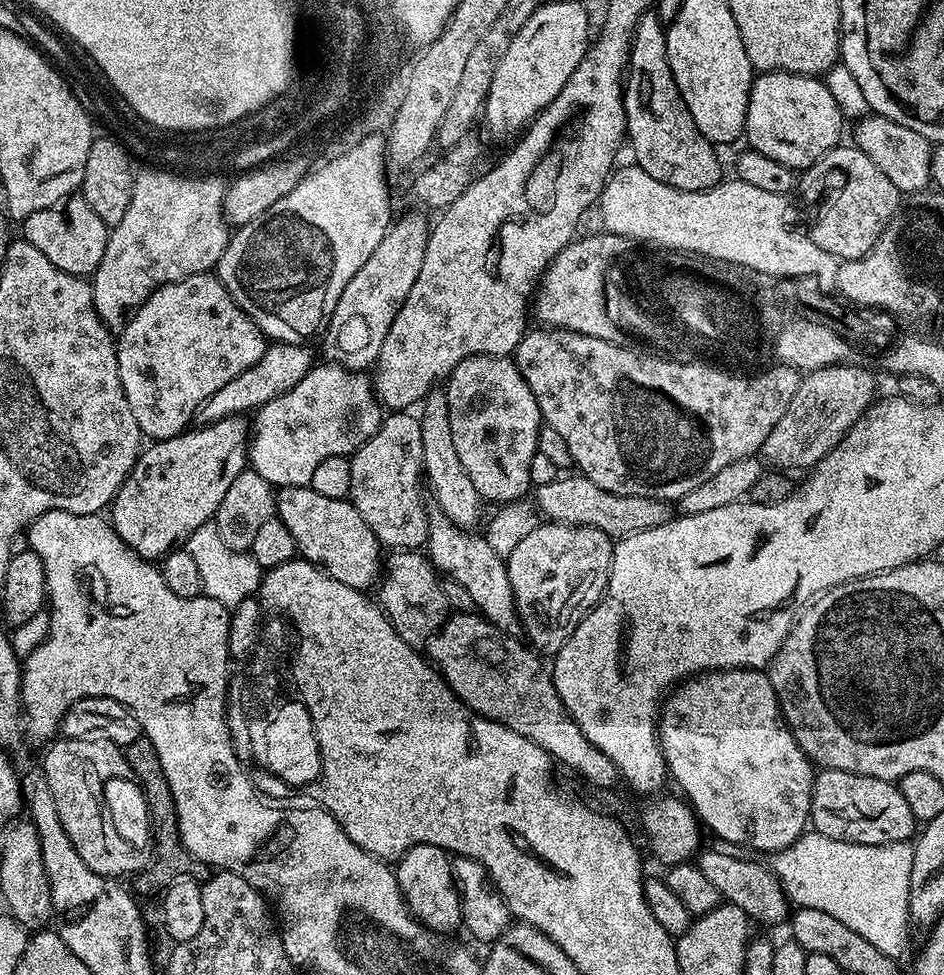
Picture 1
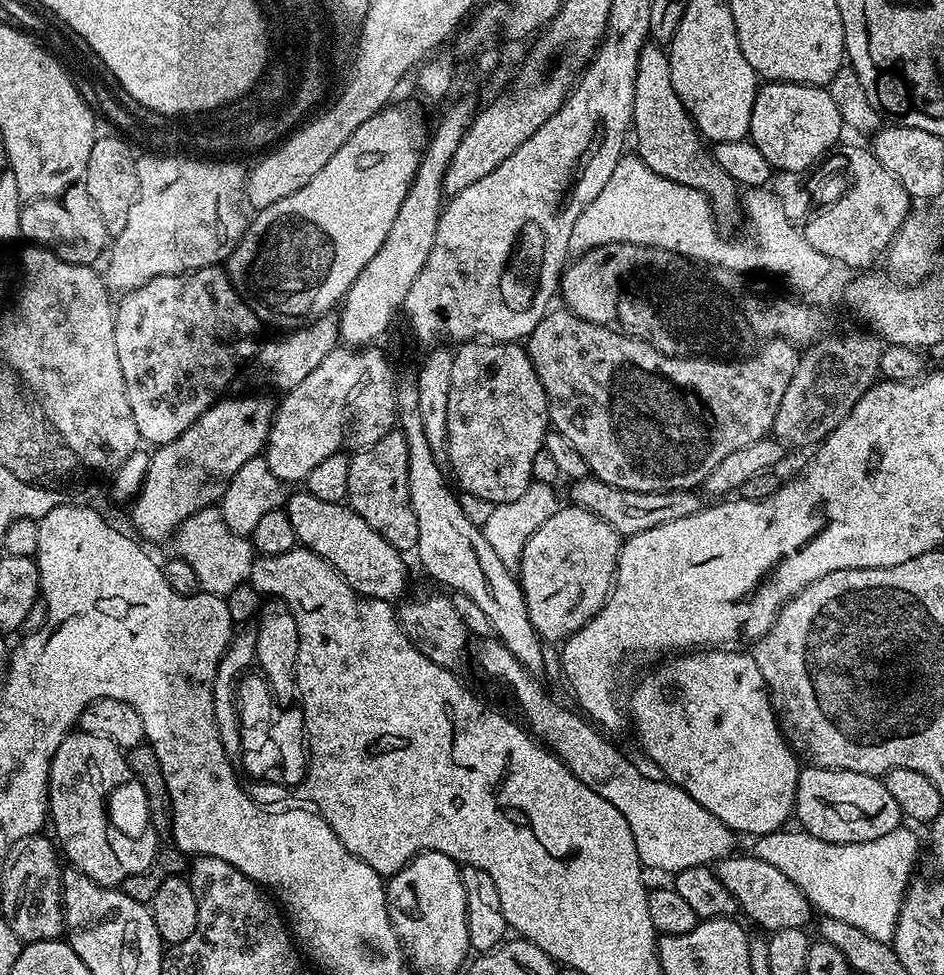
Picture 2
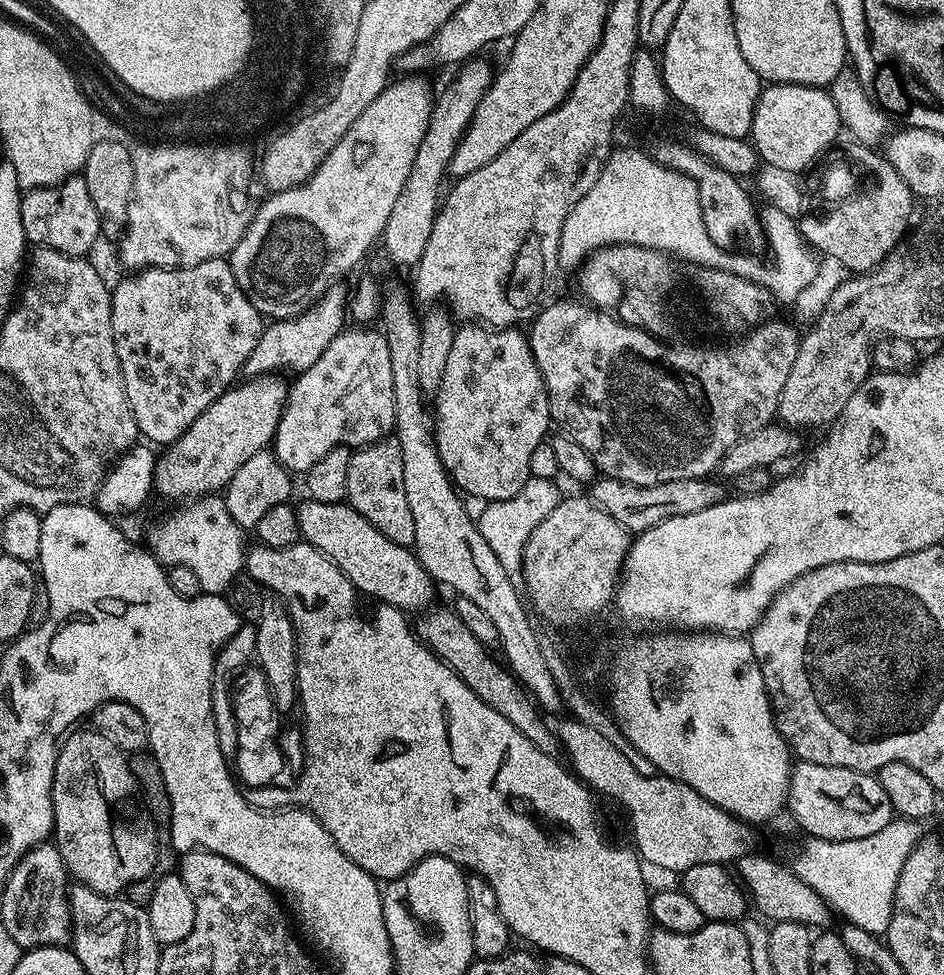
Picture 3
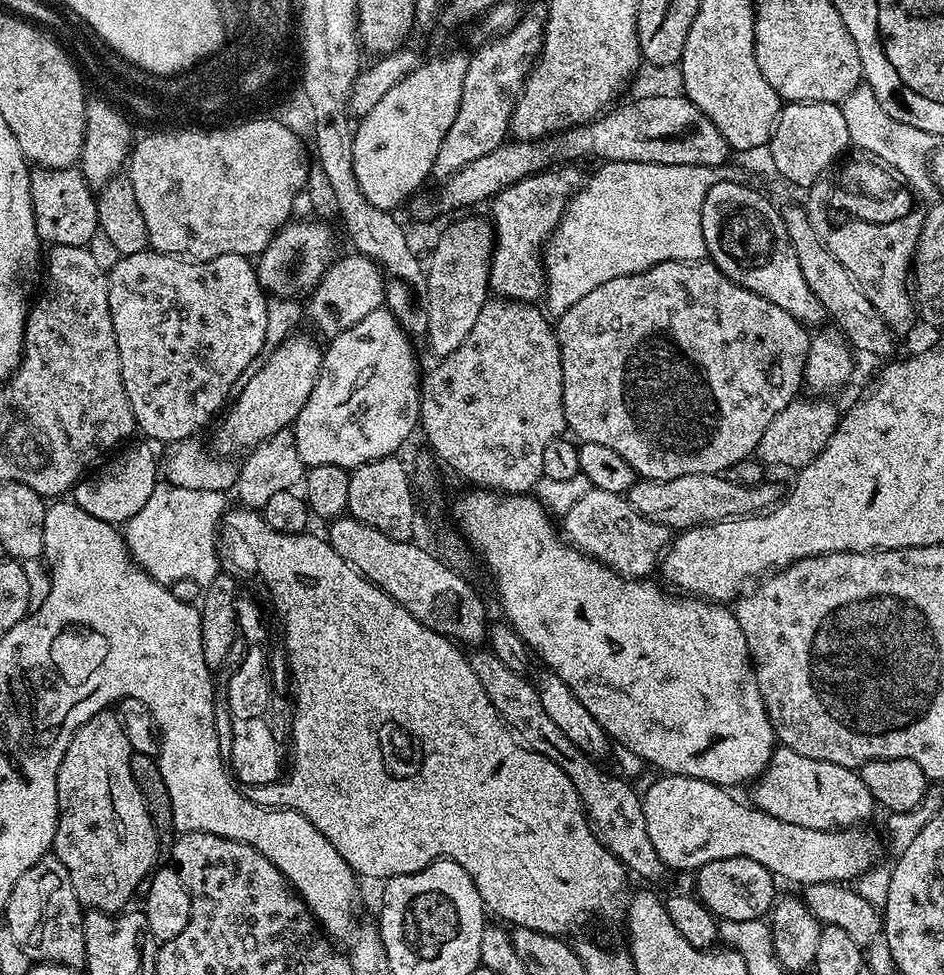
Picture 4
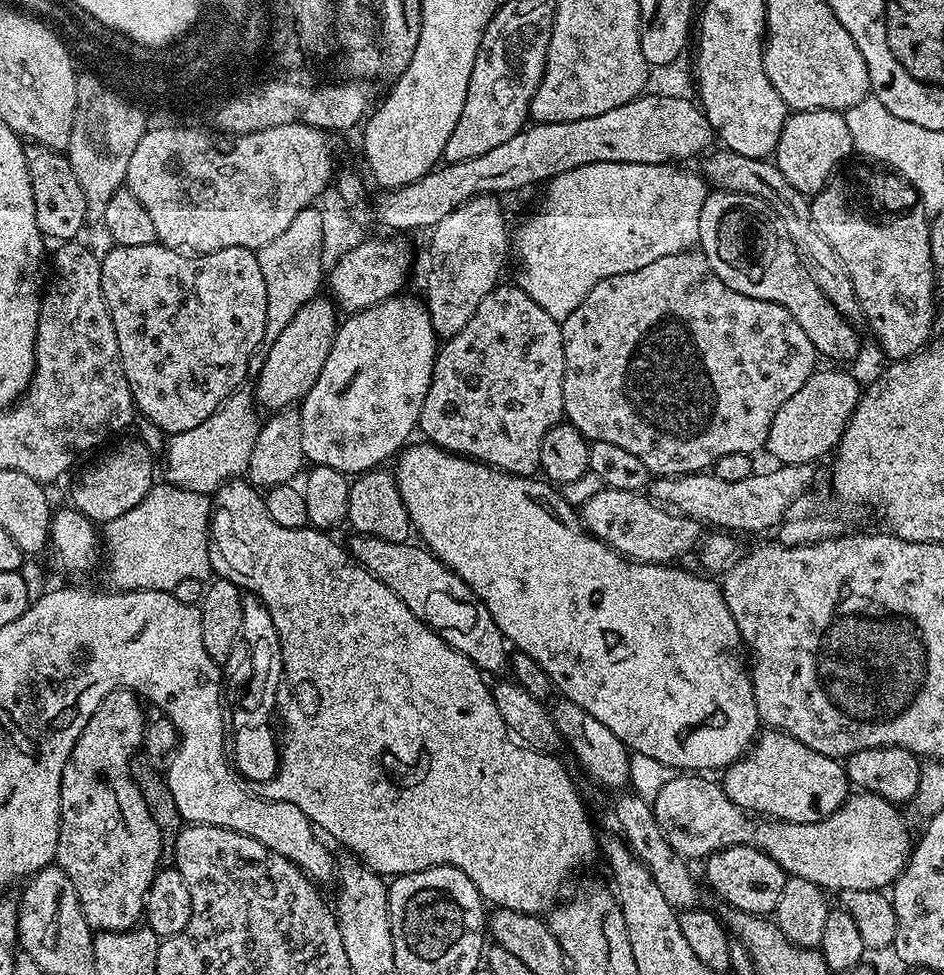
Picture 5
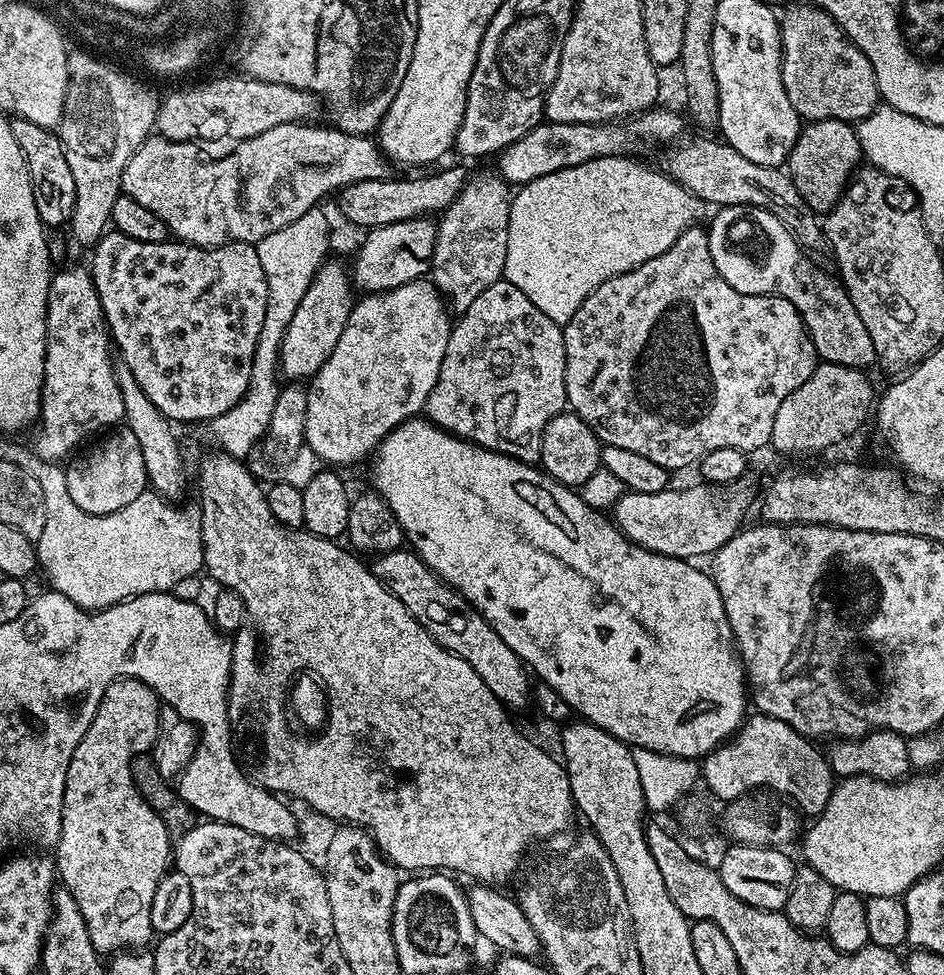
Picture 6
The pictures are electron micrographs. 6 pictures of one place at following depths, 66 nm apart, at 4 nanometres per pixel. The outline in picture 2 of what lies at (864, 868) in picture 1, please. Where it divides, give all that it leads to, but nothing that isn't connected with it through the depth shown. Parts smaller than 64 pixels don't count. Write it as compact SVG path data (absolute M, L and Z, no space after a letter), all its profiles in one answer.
M907 826L890 830L890 834L874 838L874 842L857 844L831 844L803 830L788 831L755 837L750 855L770 862L770 866L778 866L778 870L806 894L815 909L821 908L824 916L850 922L850 926L858 926L858 930L866 930L866 934L874 938L891 941L904 893L914 876L912 867L920 852L919 838Z

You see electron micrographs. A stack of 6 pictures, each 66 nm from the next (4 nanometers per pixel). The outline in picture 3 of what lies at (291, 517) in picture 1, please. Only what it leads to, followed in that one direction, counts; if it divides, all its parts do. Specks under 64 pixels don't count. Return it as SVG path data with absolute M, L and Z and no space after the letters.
M304 498L296 508L301 537L307 543L315 544L322 554L326 554L346 574L357 591L373 596L373 601L399 608L405 614L413 614L420 608L420 596L424 596L434 587L420 559L412 548L398 546L390 542L382 530L370 526L358 510L348 503L326 504L311 498Z

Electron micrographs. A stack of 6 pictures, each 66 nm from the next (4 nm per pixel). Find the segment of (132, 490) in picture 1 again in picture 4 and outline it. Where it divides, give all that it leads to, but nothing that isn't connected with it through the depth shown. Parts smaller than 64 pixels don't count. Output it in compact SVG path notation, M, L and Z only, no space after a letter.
M293 334L286 337L281 344L271 349L272 353L269 351L263 357L264 365L262 360L259 367L243 381L231 401L232 409L223 413L224 421L216 432L217 453L236 454L232 452L239 448L251 450L266 438L295 425L302 406L306 406L306 398L310 398L310 390L314 390L314 382L324 361L324 348L319 344L321 341L315 335L312 336Z

